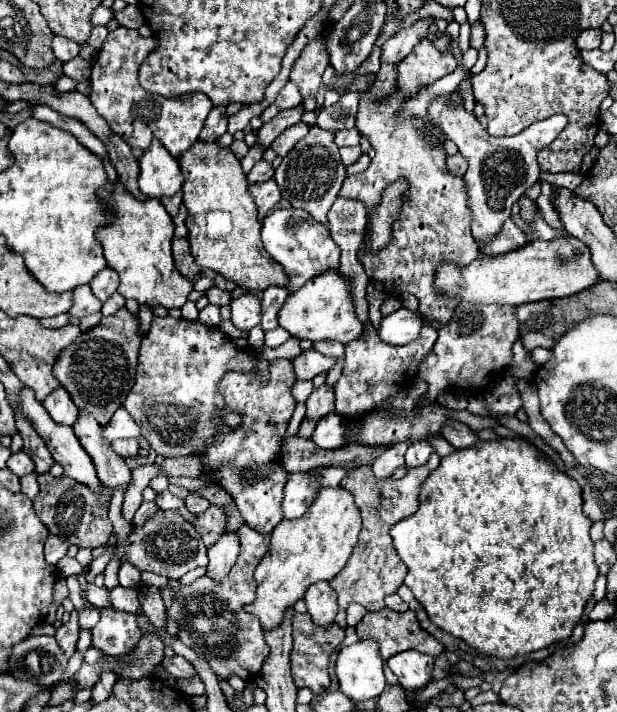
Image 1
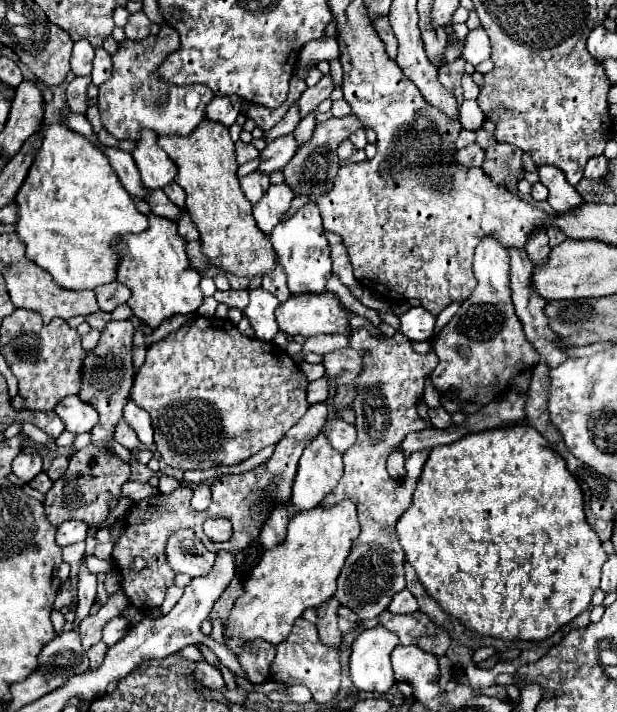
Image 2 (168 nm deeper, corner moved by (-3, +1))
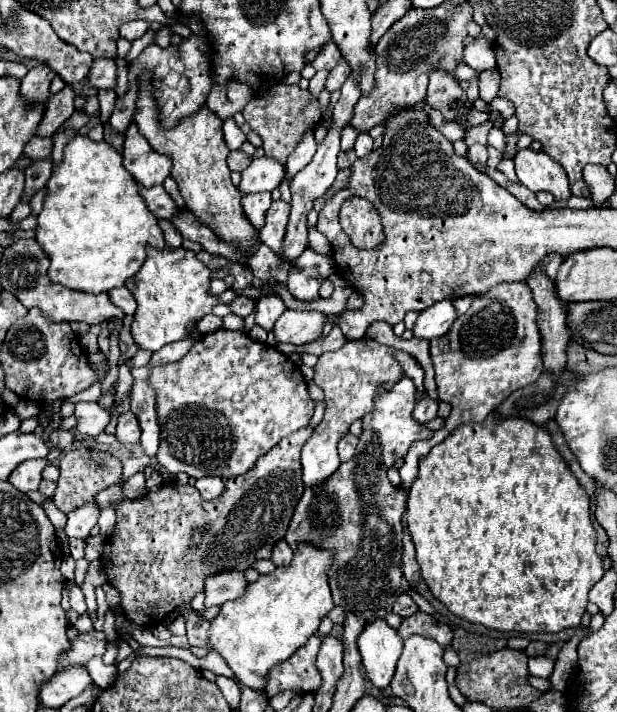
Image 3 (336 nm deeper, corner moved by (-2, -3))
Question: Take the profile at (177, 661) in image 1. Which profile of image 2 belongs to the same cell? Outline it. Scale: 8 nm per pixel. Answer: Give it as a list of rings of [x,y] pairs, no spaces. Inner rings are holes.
[[[205,660],[195,662],[195,676],[197,676],[197,680],[199,680],[203,686],[207,686],[207,688],[211,688],[211,690],[223,690],[223,688],[225,688],[225,682],[223,682],[221,672],[219,672],[217,668],[209,666]]]

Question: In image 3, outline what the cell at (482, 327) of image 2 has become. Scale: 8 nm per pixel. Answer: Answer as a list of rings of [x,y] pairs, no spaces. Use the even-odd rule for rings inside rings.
[[[510,282],[510,284],[498,284],[492,290],[480,294],[470,310],[462,316],[456,318],[456,322],[452,324],[452,334],[446,332],[440,338],[432,338],[430,340],[430,354],[432,354],[432,362],[436,368],[436,390],[438,390],[438,400],[444,400],[452,406],[450,416],[446,418],[446,424],[442,430],[434,430],[432,438],[428,440],[420,440],[414,442],[414,446],[410,446],[408,454],[404,456],[404,466],[400,468],[400,476],[402,476],[402,486],[410,488],[416,474],[418,474],[418,458],[426,456],[430,448],[434,448],[436,444],[440,444],[454,428],[458,428],[462,422],[482,422],[492,410],[496,410],[506,396],[510,396],[514,390],[532,384],[538,380],[538,376],[542,374],[542,338],[538,332],[538,306],[534,302],[532,290],[524,284],[524,282]]]

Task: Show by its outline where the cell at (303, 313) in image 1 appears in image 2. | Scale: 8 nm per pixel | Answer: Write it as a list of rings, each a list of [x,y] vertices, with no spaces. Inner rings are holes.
[[[335,292],[291,296],[287,302],[277,306],[275,316],[277,316],[279,330],[283,330],[289,336],[295,336],[295,334],[301,334],[305,338],[315,336],[315,334],[345,334],[345,336],[349,336],[353,332],[353,328],[349,326],[349,310],[343,308],[343,304]]]

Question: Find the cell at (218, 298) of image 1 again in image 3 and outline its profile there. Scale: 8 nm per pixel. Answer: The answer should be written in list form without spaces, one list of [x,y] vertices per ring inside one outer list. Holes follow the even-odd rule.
[[[238,296],[238,298],[230,304],[230,308],[232,308],[232,312],[234,312],[234,314],[238,314],[238,316],[246,318],[246,316],[252,312],[252,308],[254,308],[254,300],[244,298],[244,296]]]

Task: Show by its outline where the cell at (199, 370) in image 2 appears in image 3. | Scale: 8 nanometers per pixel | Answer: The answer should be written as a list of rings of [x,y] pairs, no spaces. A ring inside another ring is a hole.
[[[226,328],[202,336],[182,360],[154,368],[150,384],[158,394],[158,420],[162,430],[156,458],[168,472],[184,472],[192,478],[220,476],[226,480],[244,474],[284,436],[306,428],[314,414],[314,402],[308,402],[304,376],[290,358],[268,344]]]

